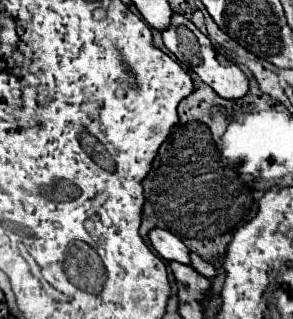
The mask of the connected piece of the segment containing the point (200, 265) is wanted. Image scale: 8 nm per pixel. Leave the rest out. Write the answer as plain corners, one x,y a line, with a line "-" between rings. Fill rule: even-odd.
191,254
189,256
191,258
191,268
195,268
199,274
203,274
203,276
207,276
207,278
211,278
211,276
215,276
215,268
213,268
213,264
209,264
209,262
205,262
201,256
197,256
197,254

